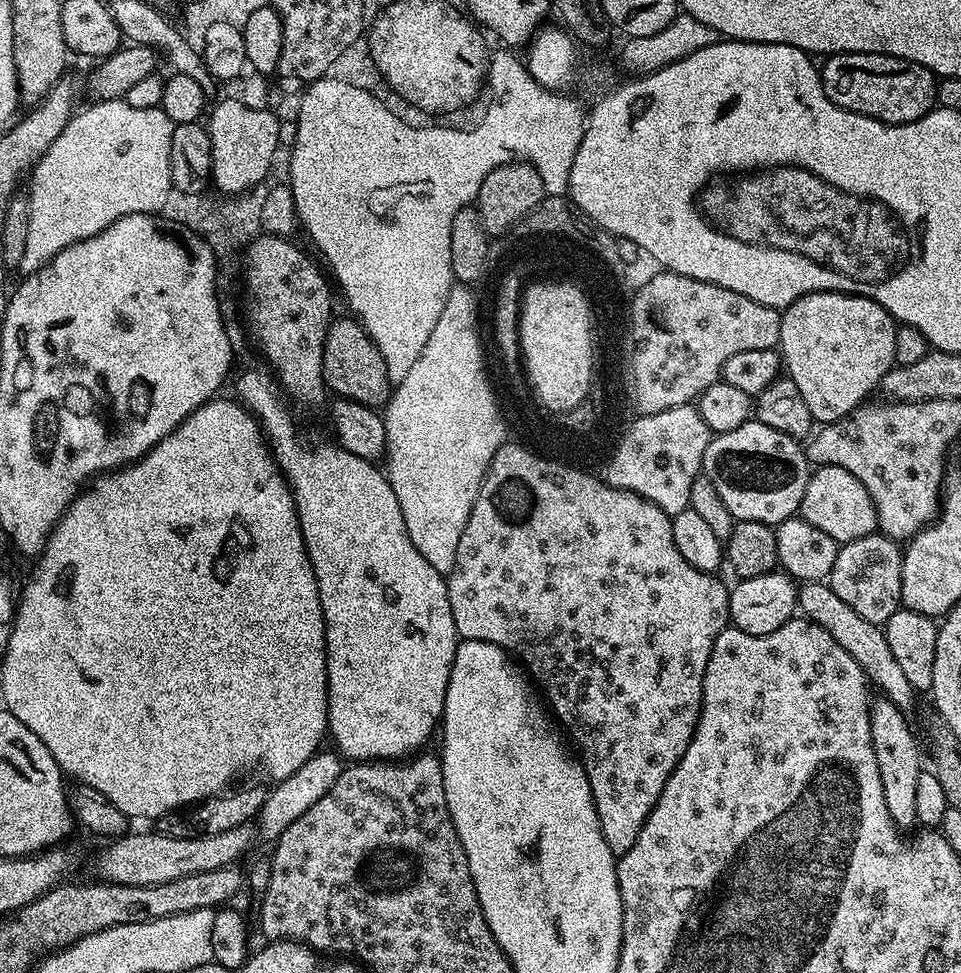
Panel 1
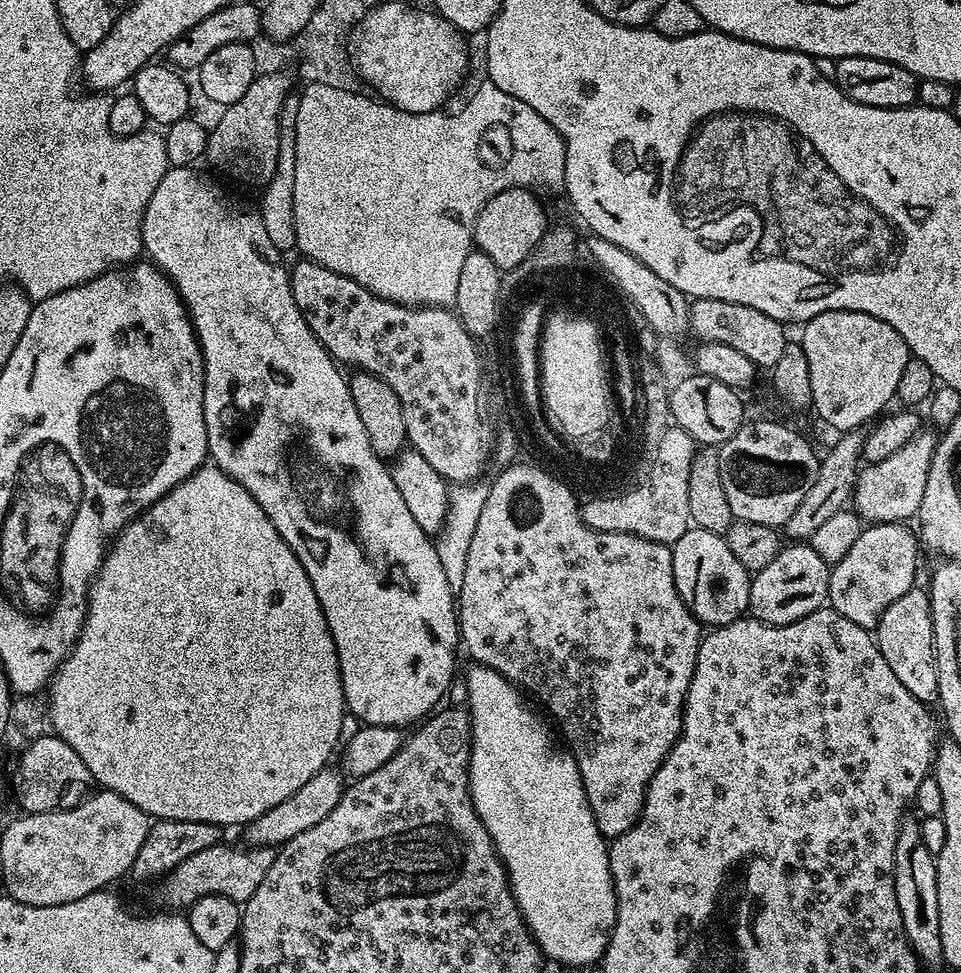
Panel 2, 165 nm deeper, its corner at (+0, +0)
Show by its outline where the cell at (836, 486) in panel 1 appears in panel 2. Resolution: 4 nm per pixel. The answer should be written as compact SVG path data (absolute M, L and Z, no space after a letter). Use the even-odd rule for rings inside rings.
M921 430L912 435L906 446L894 450L894 454L886 459L861 467L856 473L856 487L851 498L854 511L861 521L873 520L876 524L887 526L911 521L911 516L913 519L919 513L937 443L938 436L935 431Z

